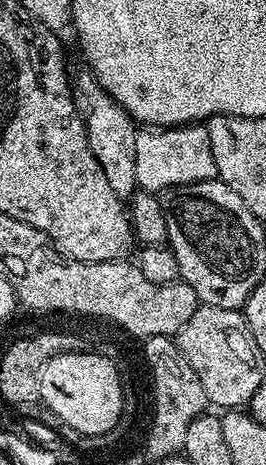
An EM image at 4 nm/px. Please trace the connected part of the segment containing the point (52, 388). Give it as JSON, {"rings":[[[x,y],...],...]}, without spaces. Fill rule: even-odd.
{"rings":[[[92,352],[56,356],[40,376],[40,402],[77,431],[98,431],[106,437],[121,423],[118,416],[118,379],[110,371],[110,359]]]}

